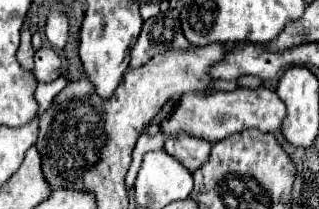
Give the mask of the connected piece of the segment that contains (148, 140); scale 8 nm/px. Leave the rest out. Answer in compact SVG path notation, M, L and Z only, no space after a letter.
M156 133L154 137L142 135L142 137L138 139L138 143L136 143L136 147L134 147L134 153L132 153L130 169L128 169L128 173L126 173L126 187L128 187L128 191L130 191L132 185L134 185L136 173L138 173L138 169L140 169L142 155L148 153L148 151L152 151L152 149L162 149L162 145L164 145L164 137L162 137L162 133Z

